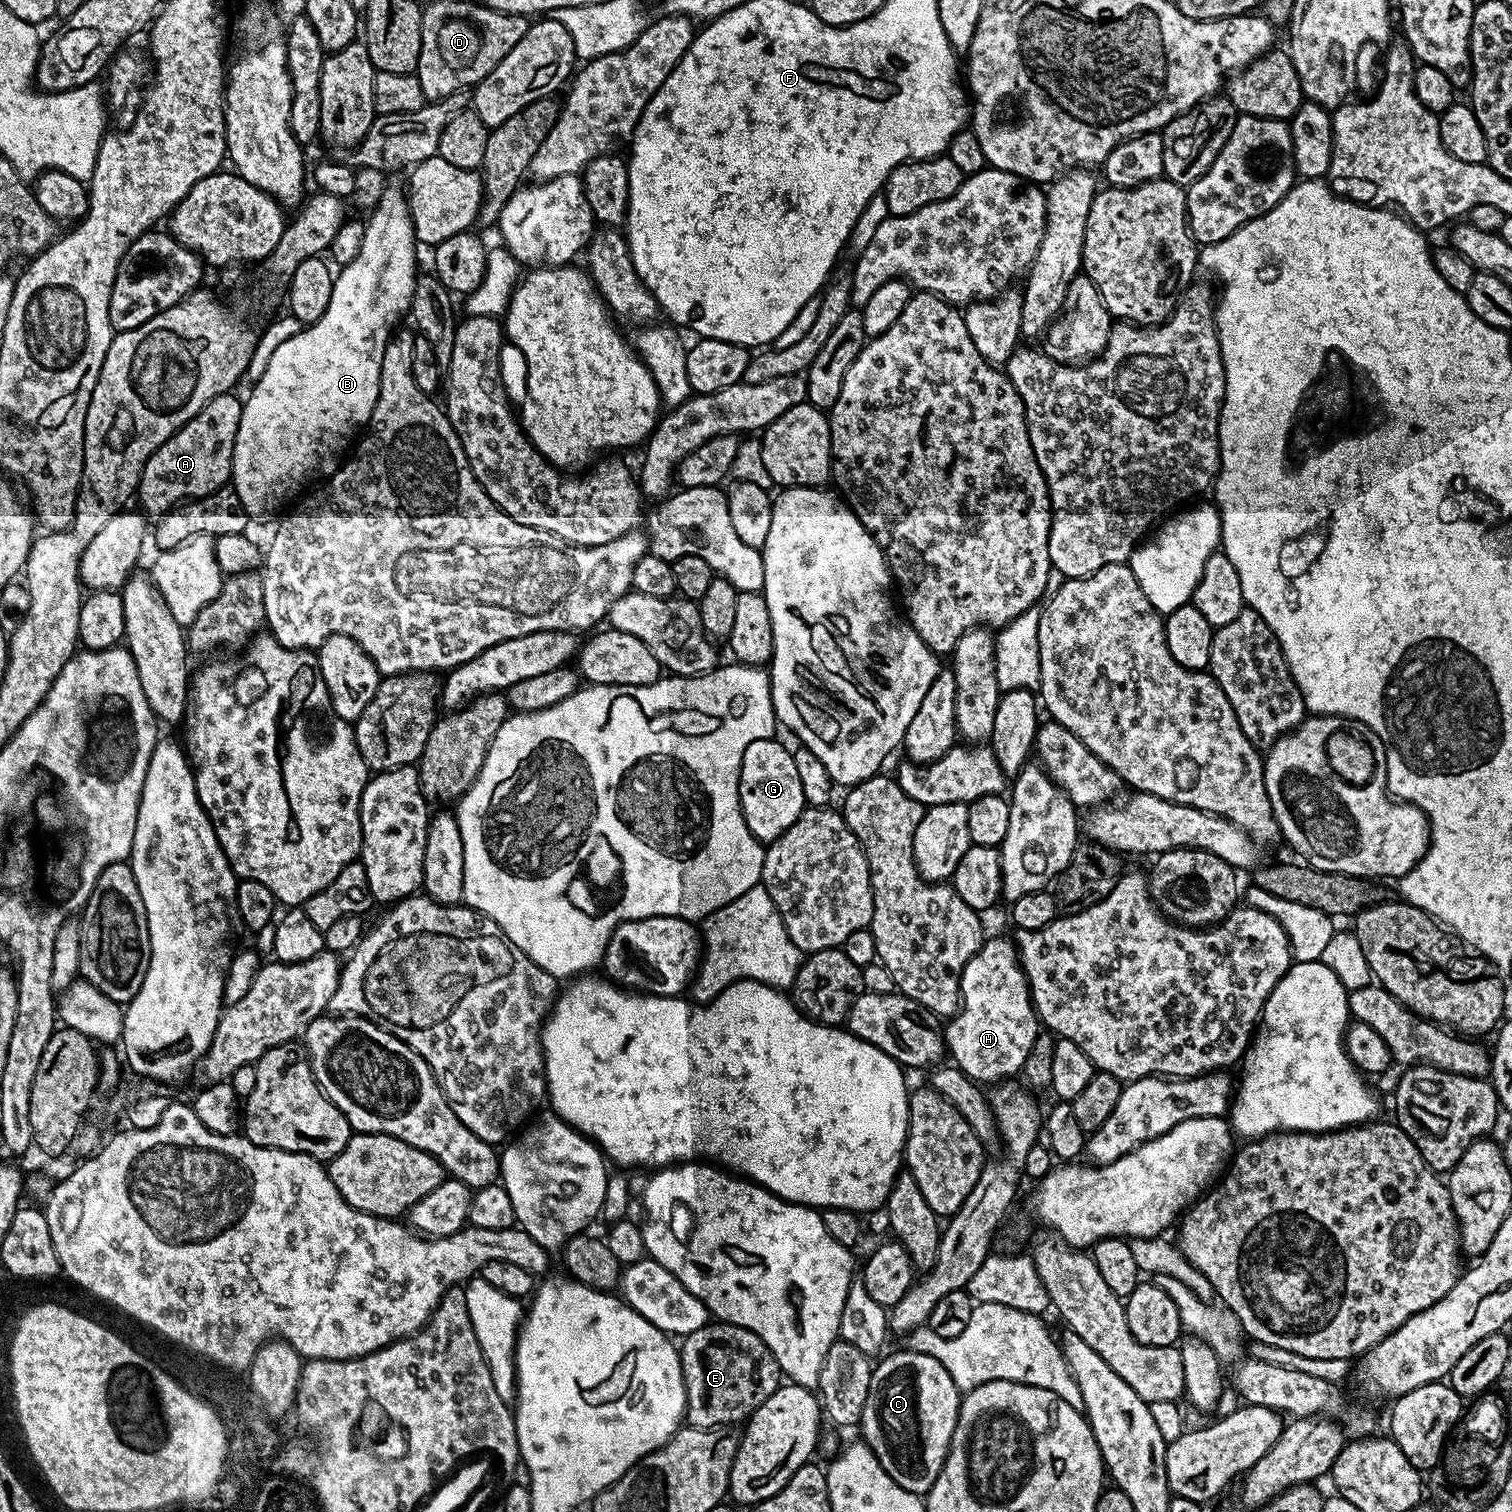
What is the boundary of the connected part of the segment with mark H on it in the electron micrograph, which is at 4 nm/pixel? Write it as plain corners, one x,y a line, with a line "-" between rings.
996,936
985,939
984,945
966,962
960,979
960,1010
951,1017
950,1026
943,1029
947,1051
953,1056
955,1067
961,1068
970,1079
984,1086
1015,1077
1021,1071
1038,1033
1038,1017
1032,1006
1028,979
1020,966
1016,945
1011,939

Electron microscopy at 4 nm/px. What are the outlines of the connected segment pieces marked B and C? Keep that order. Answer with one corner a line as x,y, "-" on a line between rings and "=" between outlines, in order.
388,188
381,194
376,209
366,219
358,254
354,254
351,262
335,273
326,312
317,321
301,327
300,332
282,342
271,355
262,376
251,386
248,400
246,396
243,401
230,481
238,498
242,498
242,506
248,511
249,517
268,516
278,511
295,492
303,493
303,488
311,480
323,481
340,469
342,457
367,425
378,402
382,354
388,339
403,321
400,319
403,316
405,319
412,307
412,294
418,275
416,248
418,241
405,189
=
896,1352
877,1363
870,1378
870,1394
858,1425
863,1443
874,1450
882,1470
915,1496
923,1497
934,1486
954,1438
962,1393
946,1366
930,1354

